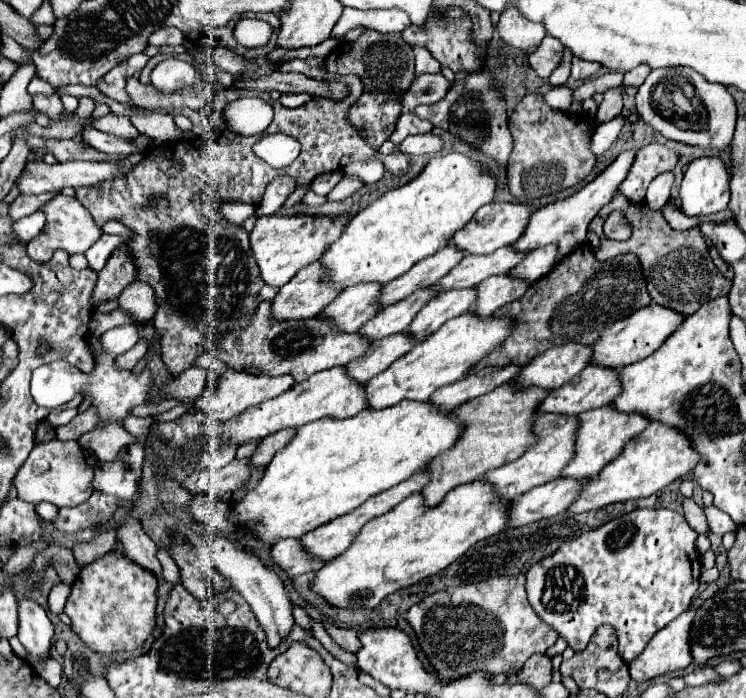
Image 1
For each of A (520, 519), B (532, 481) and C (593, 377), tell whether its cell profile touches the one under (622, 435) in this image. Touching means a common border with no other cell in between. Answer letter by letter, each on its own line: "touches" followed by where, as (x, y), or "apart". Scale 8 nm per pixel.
A: touches (572, 477)
B: touches (573, 447)
C: touches (593, 409)

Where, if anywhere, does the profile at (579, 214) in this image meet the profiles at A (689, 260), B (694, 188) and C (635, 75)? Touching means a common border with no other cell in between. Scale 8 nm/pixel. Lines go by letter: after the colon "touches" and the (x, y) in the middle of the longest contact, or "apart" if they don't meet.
A: touches (600, 209)
B: apart
C: apart

